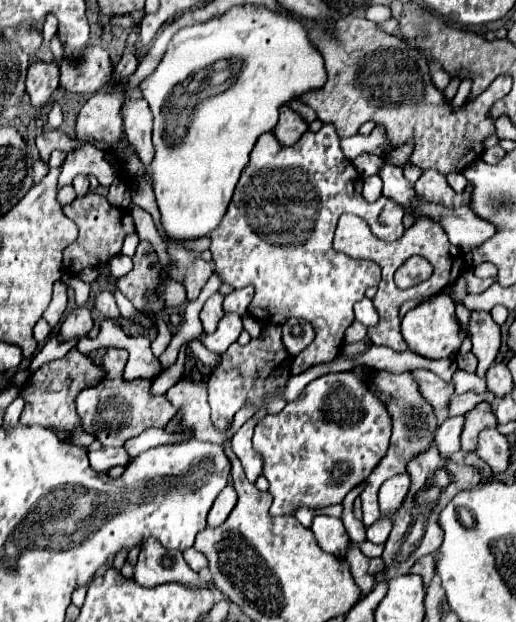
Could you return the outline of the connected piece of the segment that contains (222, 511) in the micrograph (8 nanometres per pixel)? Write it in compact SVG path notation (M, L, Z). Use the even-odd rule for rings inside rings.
M229 484L229 486L223 488L223 492L221 492L221 494L217 496L217 500L213 502L213 508L211 508L211 512L209 512L207 524L209 524L211 528L221 526L221 524L227 520L227 516L231 514L231 510L235 508L235 502L237 502L237 494L235 494L233 486Z

